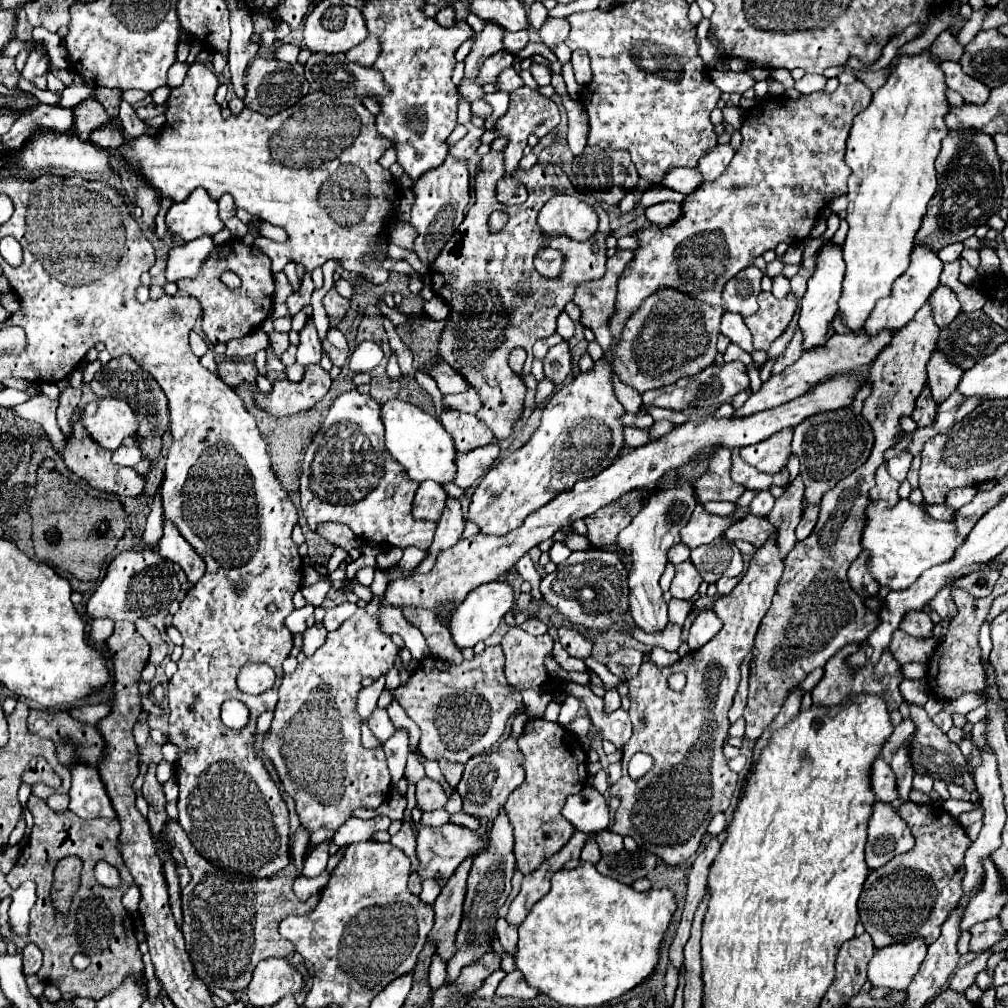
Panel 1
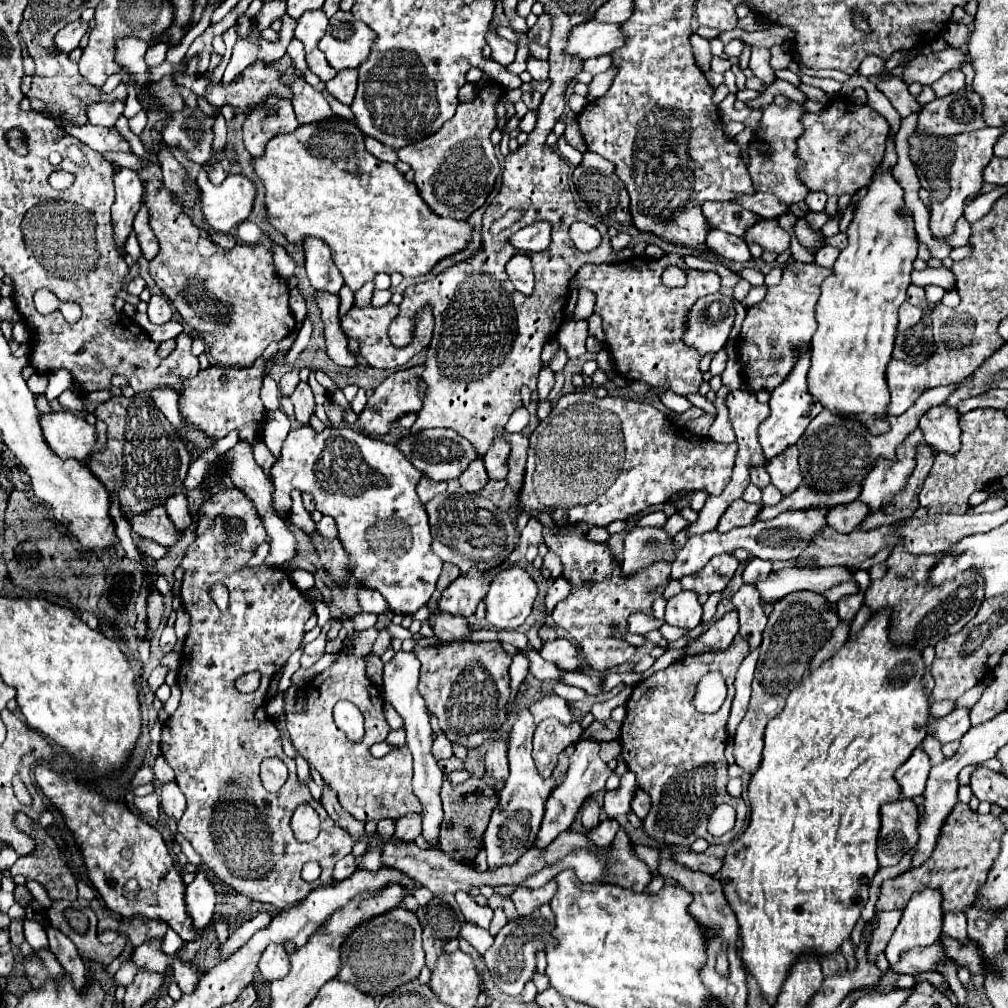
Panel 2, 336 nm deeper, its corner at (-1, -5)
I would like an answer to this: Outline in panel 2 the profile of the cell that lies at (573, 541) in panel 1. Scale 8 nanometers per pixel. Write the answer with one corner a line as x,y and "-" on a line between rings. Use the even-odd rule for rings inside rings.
634,528
624,540
622,572
630,574
656,560
674,562
676,546
666,536
664,528

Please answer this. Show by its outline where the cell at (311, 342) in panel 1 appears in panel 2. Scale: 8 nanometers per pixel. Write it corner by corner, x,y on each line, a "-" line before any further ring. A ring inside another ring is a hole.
300,382
294,390
294,394
290,396
292,404
294,404
294,418
296,422
300,422
302,426
306,426
310,422
310,416
314,414
314,398
312,398
312,390
306,382

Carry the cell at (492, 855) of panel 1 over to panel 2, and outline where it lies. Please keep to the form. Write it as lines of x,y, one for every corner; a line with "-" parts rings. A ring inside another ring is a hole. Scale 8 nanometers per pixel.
520,708
510,732
510,742
508,742
508,760
510,760
510,776
504,784
504,788
500,790
500,804
498,808
492,812
488,830
484,834
484,850
488,856
488,868
494,870
498,866
504,864
514,864
528,848
534,846
536,842
536,834
538,834
538,826
542,822
544,816
544,802
550,796
550,792
561,784
565,776
559,779
540,778
540,774
536,772
534,760
530,756
532,752
532,736
534,736
536,724
532,720
532,714
528,708

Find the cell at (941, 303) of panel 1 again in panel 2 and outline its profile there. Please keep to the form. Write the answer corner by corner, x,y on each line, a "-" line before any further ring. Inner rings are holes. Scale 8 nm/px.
910,284
910,286
908,286
908,298
906,298
906,300
908,300
910,304
914,304
914,306
920,306
920,308
928,310
926,296
924,296
924,288
920,288
920,286

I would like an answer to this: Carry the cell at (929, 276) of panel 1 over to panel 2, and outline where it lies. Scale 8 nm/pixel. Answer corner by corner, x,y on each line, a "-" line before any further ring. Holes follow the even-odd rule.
980,128
966,134
952,134
950,138
920,134
918,130
910,134
910,160
916,166
920,186
930,192
930,228
936,238
944,240
944,236
954,232
954,224
964,210
964,200
982,188
982,172
992,160
992,148
1002,134
1004,132
1000,128

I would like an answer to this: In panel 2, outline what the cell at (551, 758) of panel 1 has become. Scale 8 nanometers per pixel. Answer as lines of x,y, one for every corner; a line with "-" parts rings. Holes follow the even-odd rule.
552,880
552,882
548,882
546,886
538,888
538,890
518,888
518,890
512,894
512,902
516,904
518,916
528,916
528,914
532,914
538,906
548,904
554,894
556,894
556,884
554,884
554,880

